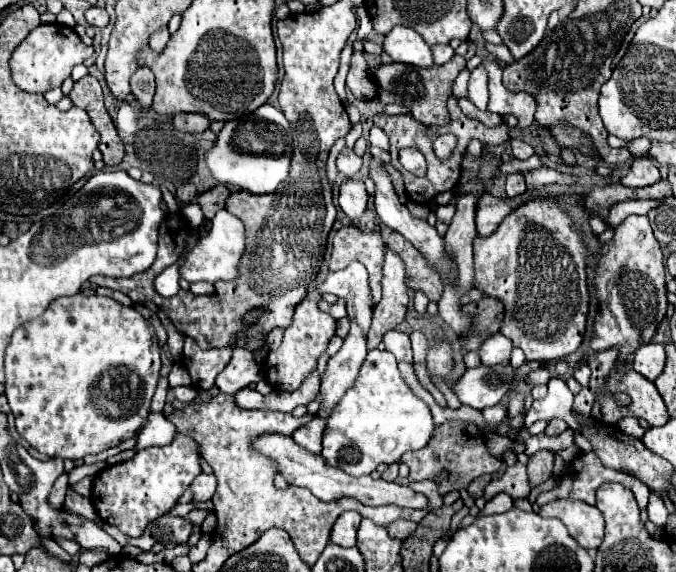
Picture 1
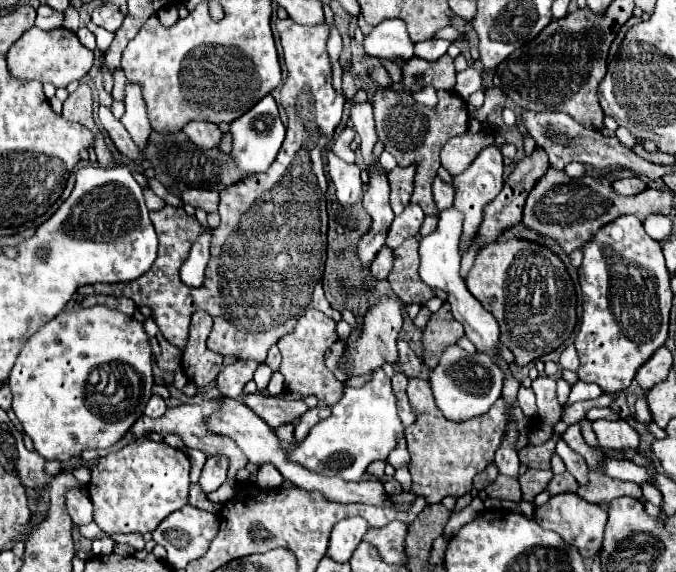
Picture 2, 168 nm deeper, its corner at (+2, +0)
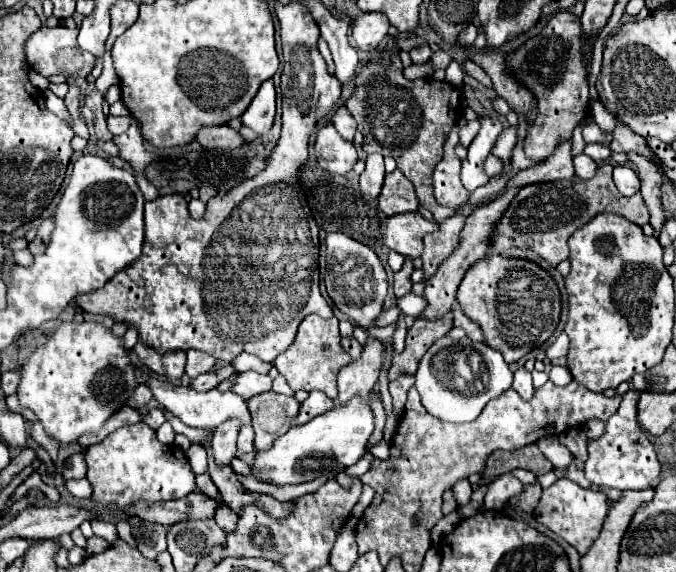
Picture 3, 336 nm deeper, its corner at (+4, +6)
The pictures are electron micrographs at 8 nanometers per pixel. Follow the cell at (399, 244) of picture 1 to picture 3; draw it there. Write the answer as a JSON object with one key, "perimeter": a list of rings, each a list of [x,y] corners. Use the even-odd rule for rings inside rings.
{"perimeter":[[[405,258],[405,264],[403,268],[395,274],[395,282],[393,282],[393,288],[395,288],[395,296],[401,298],[405,296],[407,292],[411,292],[411,274],[413,274],[413,264],[411,264],[411,258]]]}

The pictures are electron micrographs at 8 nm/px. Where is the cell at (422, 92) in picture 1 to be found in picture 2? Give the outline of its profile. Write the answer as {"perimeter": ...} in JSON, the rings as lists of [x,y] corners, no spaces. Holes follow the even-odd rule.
{"perimeter":[[[449,54],[441,56],[435,62],[427,62],[421,58],[411,58],[401,66],[403,72],[403,90],[405,92],[419,92],[425,86],[433,86],[439,90],[453,90],[455,86],[455,66]]]}

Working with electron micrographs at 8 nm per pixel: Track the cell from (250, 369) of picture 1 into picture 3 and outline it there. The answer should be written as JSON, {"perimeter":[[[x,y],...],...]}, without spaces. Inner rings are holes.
{"perimeter":[[[239,354],[233,362],[235,372],[247,372],[247,370],[255,370],[259,374],[269,374],[269,370],[273,368],[273,364],[263,362],[261,358],[253,356],[253,354]]]}

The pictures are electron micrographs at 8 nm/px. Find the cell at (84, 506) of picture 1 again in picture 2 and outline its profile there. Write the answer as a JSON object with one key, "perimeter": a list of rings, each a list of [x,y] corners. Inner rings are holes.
{"perimeter":[[[69,490],[65,500],[67,500],[65,502],[67,512],[69,512],[75,526],[93,522],[93,506],[91,506],[91,500],[87,494],[83,494],[81,490]]]}

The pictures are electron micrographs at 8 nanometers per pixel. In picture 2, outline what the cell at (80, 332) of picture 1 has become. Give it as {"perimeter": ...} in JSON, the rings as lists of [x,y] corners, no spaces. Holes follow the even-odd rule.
{"perimeter":[[[109,306],[71,308],[57,314],[23,346],[9,374],[13,412],[45,460],[69,460],[83,450],[111,448],[141,418],[153,388],[153,354],[143,324]]]}

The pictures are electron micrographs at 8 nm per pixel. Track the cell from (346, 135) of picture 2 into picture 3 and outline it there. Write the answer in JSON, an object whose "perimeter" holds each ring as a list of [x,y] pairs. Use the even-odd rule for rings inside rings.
{"perimeter":[[[339,106],[339,108],[335,110],[335,114],[331,116],[331,122],[335,124],[337,132],[339,132],[345,140],[349,140],[349,142],[353,140],[353,134],[355,134],[355,130],[357,130],[357,124],[355,124],[351,112],[347,110],[347,106]]]}

